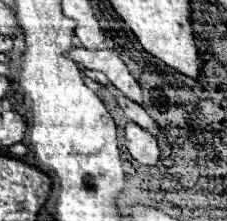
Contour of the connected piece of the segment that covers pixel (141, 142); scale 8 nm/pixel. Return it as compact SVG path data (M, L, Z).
M133 121L125 125L125 147L129 155L143 165L155 165L159 159L159 147L155 137Z

